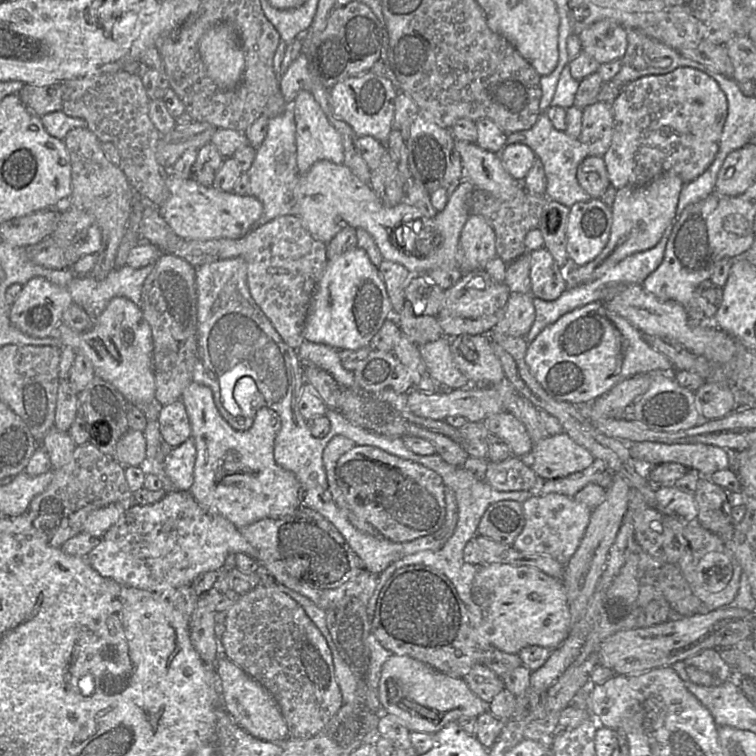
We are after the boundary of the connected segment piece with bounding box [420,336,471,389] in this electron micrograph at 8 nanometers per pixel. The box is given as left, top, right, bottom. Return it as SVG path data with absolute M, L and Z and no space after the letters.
M448 337L421 345L420 354L431 378L442 389L462 389L471 385L454 363Z

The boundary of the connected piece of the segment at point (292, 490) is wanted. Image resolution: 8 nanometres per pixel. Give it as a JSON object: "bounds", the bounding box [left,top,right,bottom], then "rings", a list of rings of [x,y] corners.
{"bounds":[183,381,301,529],"rings":[[[192,381],[184,390],[183,401],[192,427],[196,444],[194,483],[190,493],[204,509],[219,514],[241,529],[264,518],[280,518],[301,507],[301,486],[296,476],[281,466],[274,458],[274,441],[281,428],[280,416],[273,410],[262,407],[256,414],[249,430],[235,430],[217,409],[212,390]]]}

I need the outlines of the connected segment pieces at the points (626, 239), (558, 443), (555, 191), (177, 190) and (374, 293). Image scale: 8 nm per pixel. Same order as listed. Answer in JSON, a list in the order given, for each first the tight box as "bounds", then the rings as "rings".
[{"bounds":[565,172,684,288],"rings":[[[665,172],[648,184],[626,186],[617,190],[611,207],[612,227],[608,242],[593,261],[582,266],[572,266],[565,270],[568,288],[592,283],[626,257],[656,246],[676,214],[679,195],[684,184],[676,174]]]},{"bounds":[528,434,596,481],"rings":[[[568,434],[546,435],[534,443],[528,462],[540,481],[564,478],[590,468],[596,461]]]},{"bounds":[506,113,592,208],"rings":[[[540,113],[536,123],[528,130],[507,134],[506,144],[524,144],[531,148],[544,166],[547,179],[546,197],[569,208],[578,202],[588,202],[592,198],[578,183],[577,168],[589,156],[587,148],[578,140],[568,136],[565,131],[555,129],[546,113]]]},{"bounds":[158,171,263,240],"rings":[[[168,171],[167,186],[169,196],[158,211],[184,240],[240,239],[255,227],[263,212],[263,205],[256,197],[203,186],[193,177],[180,178]]]},{"bounds":[304,246,393,350],"rings":[[[356,246],[338,257],[328,260],[326,269],[310,301],[304,325],[304,338],[338,350],[358,350],[370,346],[372,338],[390,316],[393,316],[393,307],[378,267],[371,262],[364,249]]]}]

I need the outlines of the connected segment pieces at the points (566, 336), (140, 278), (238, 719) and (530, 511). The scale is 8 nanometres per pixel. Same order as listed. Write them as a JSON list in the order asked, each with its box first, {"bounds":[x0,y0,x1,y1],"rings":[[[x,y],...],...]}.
[{"bounds":[525,301,675,408],"rings":[[[602,301],[568,312],[546,326],[529,344],[525,362],[548,395],[580,408],[635,375],[653,371],[675,372],[665,355],[651,348],[636,327],[608,310]]]},{"bounds":[67,264,153,321],"rings":[[[149,264],[136,269],[125,265],[114,268],[103,280],[95,280],[91,275],[75,276],[67,287],[72,303],[82,307],[93,321],[115,297],[125,297],[141,307],[143,283],[153,267]]]},{"bounds":[216,654,288,742],"rings":[[[224,654],[217,658],[216,671],[222,683],[223,705],[232,719],[252,736],[267,742],[283,742],[288,727],[273,695]]]},{"bounds":[513,492,592,565],"rings":[[[535,492],[522,503],[525,525],[513,547],[522,552],[546,554],[566,565],[577,550],[589,524],[592,509],[586,504],[558,493]]]}]

